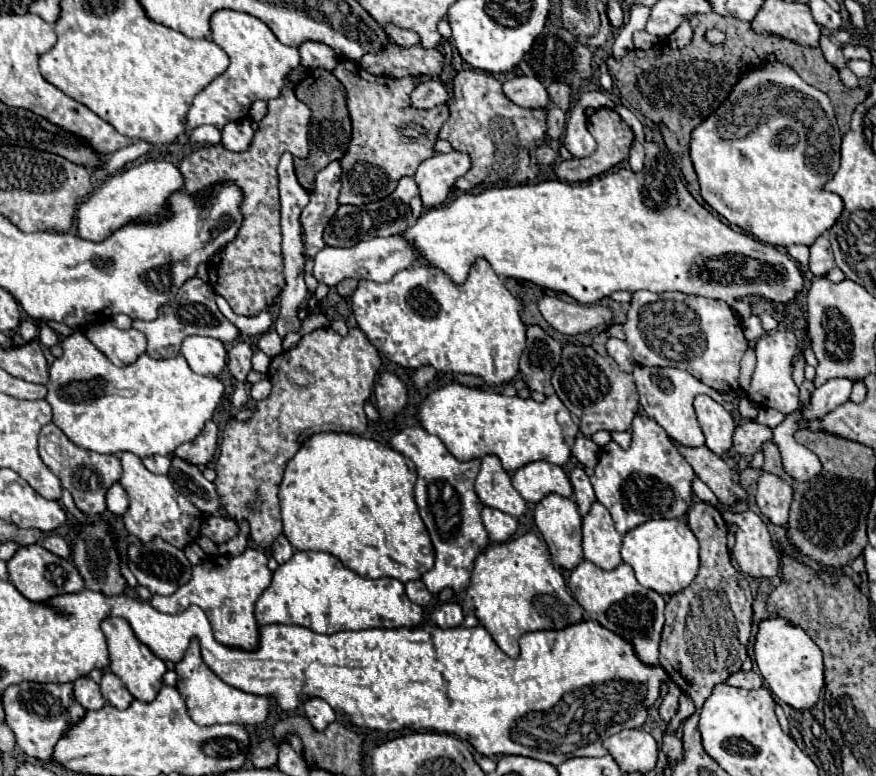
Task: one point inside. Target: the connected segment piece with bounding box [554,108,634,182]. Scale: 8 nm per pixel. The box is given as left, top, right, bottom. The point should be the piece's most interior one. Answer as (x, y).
(614, 138)

